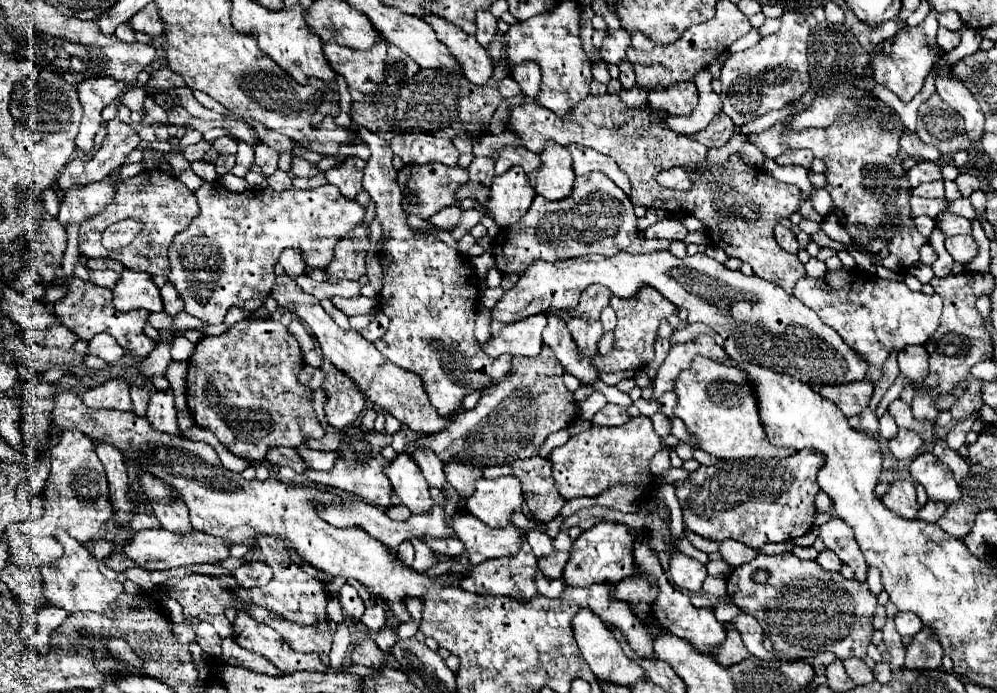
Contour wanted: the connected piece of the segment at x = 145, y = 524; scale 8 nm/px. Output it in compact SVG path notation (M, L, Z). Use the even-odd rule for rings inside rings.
M141 511L141 513L135 513L135 515L133 515L133 519L131 519L131 525L129 525L129 527L131 527L129 531L137 533L137 531L141 531L141 529L159 527L159 519L157 519L157 517L153 517L153 515L149 515L149 517L147 517L147 513L145 513L145 511Z

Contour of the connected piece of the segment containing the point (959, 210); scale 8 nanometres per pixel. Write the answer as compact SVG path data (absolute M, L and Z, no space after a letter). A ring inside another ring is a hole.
M961 197L961 199L955 199L955 201L949 201L949 207L947 207L951 213L959 215L959 217L965 217L965 219L975 219L975 211L971 207L971 201Z

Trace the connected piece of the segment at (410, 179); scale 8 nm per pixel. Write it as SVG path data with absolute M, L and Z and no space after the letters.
M425 163L425 165L405 165L399 171L399 185L409 187L417 193L419 203L409 205L403 203L405 213L415 213L421 219L427 219L441 211L443 207L453 205L455 191L467 183L469 175L463 167L443 167L441 163Z

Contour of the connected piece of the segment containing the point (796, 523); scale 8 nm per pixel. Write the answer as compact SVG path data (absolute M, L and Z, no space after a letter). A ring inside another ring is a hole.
M807 449L785 459L771 459L771 463L761 463L761 459L719 459L711 467L701 465L685 481L675 483L683 509L683 527L705 539L735 539L751 549L803 537L815 521L819 467L823 467L823 455Z

